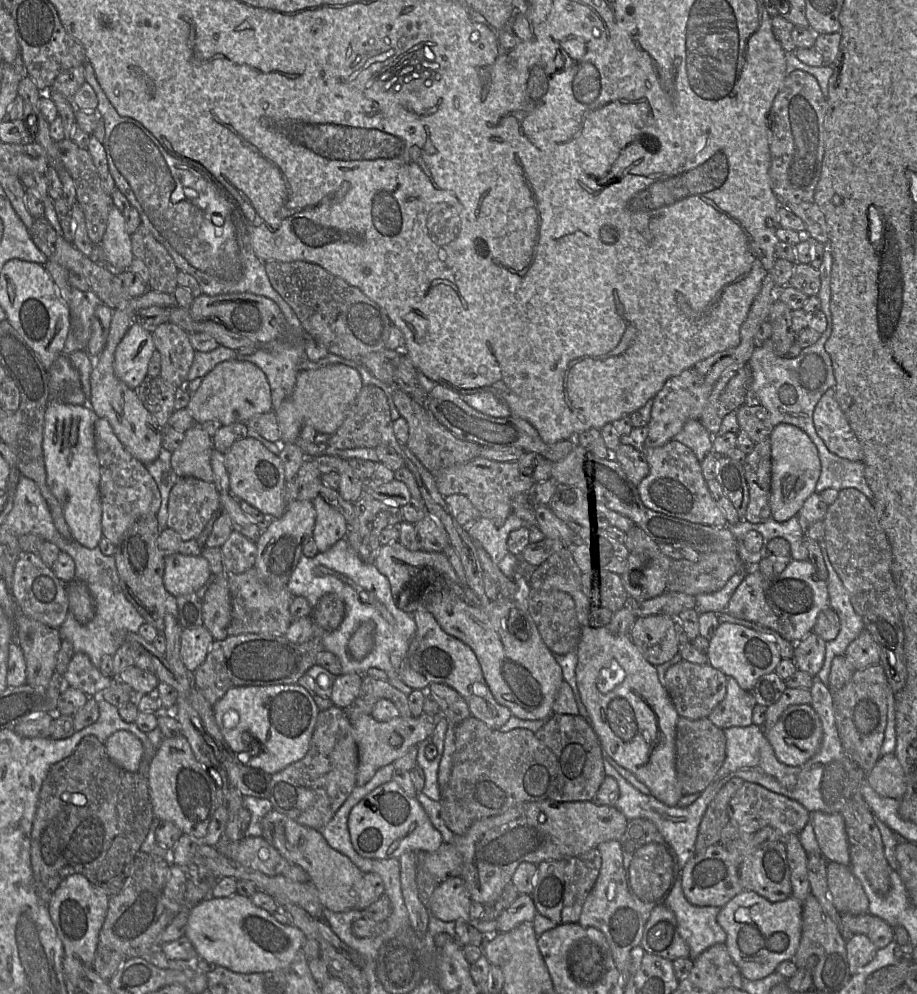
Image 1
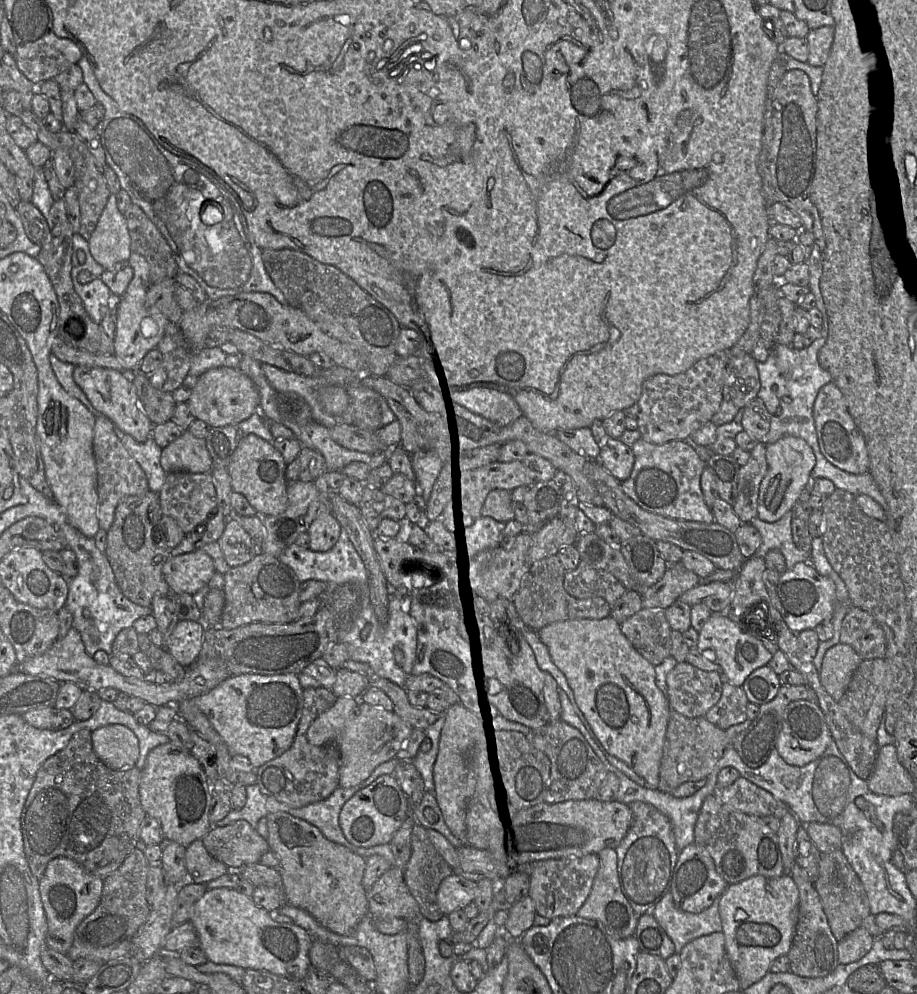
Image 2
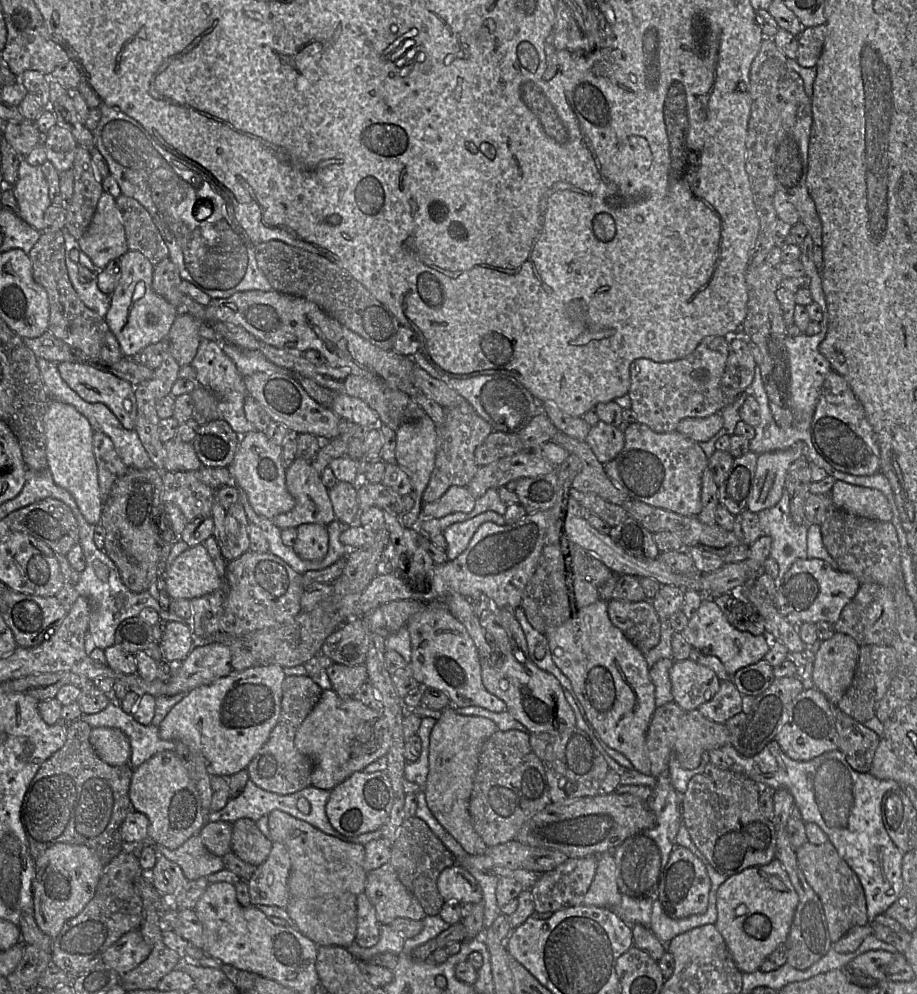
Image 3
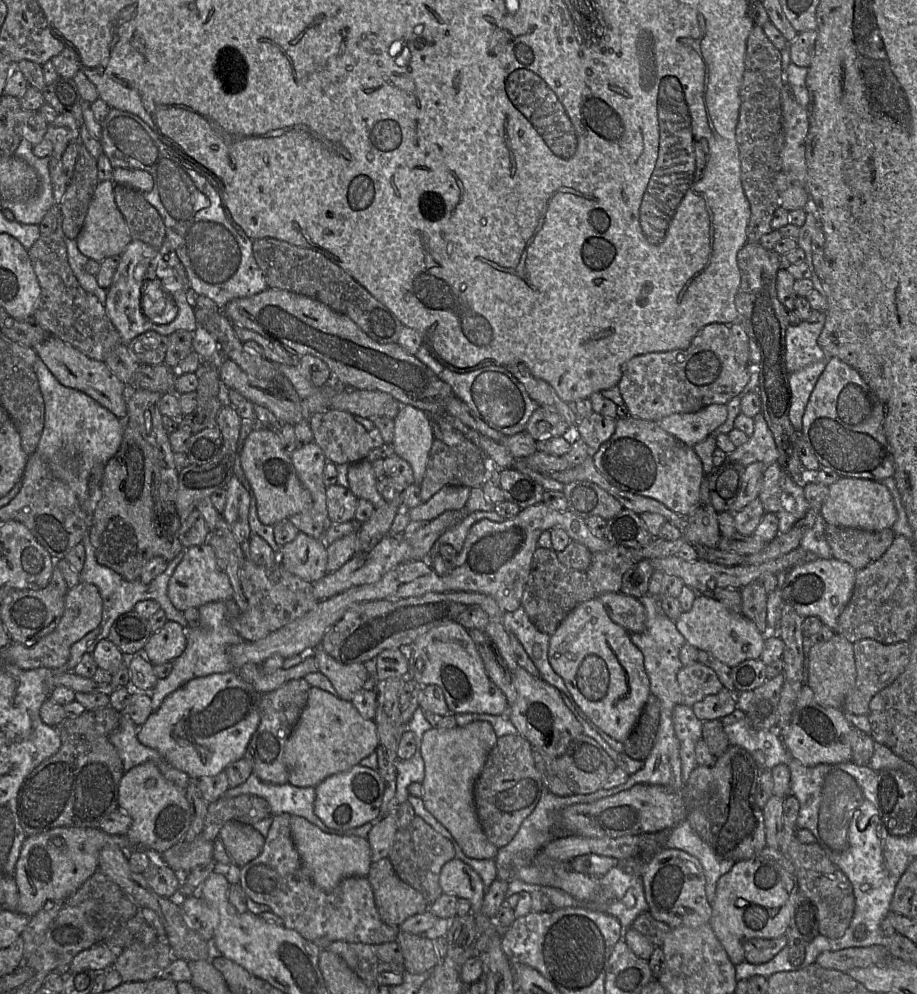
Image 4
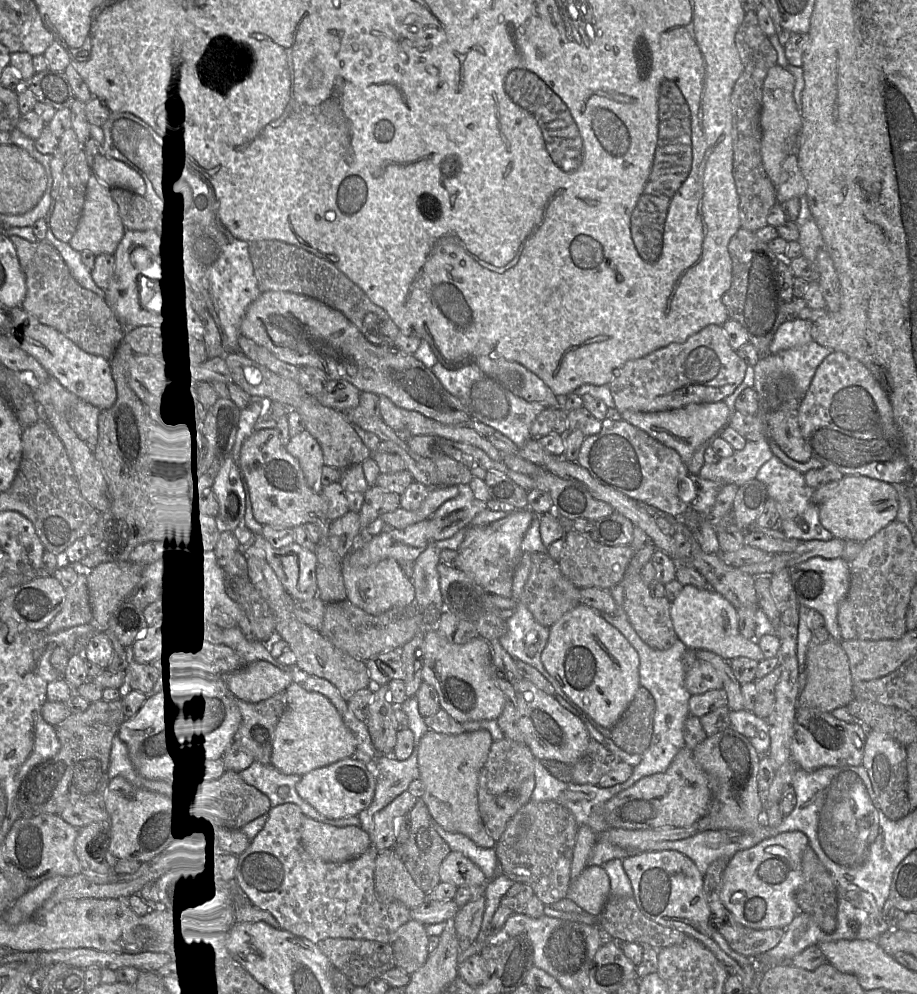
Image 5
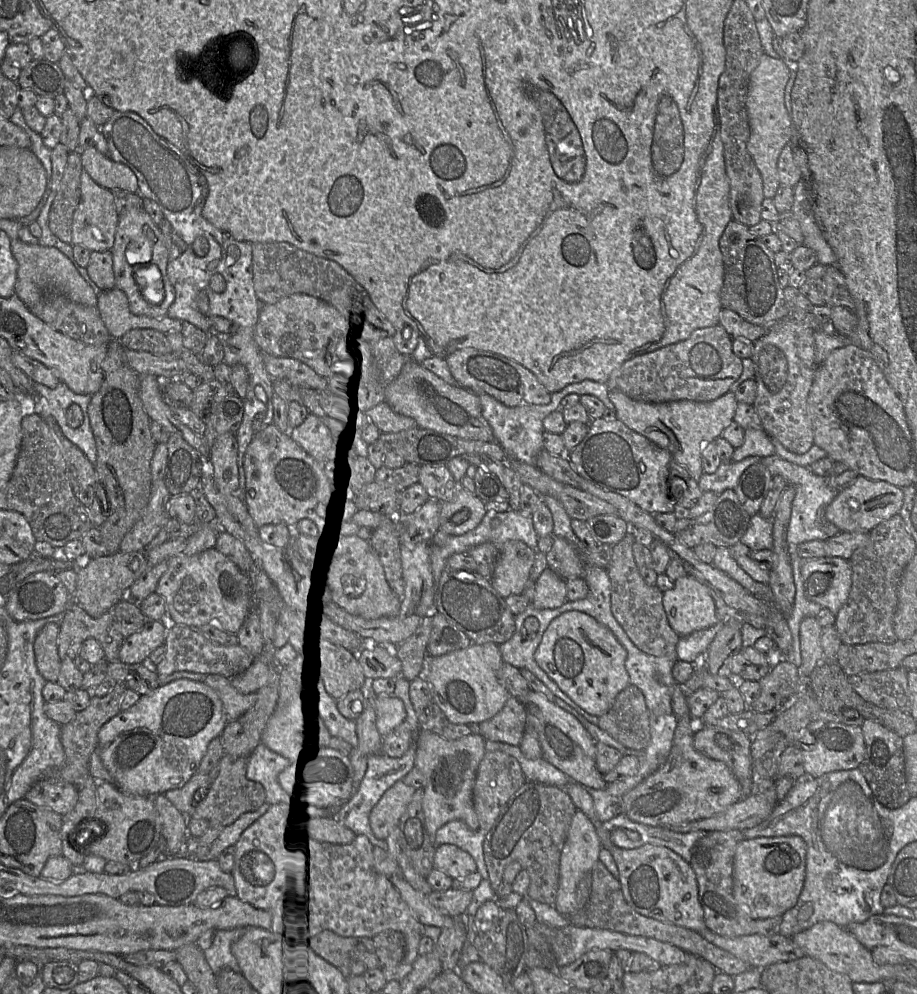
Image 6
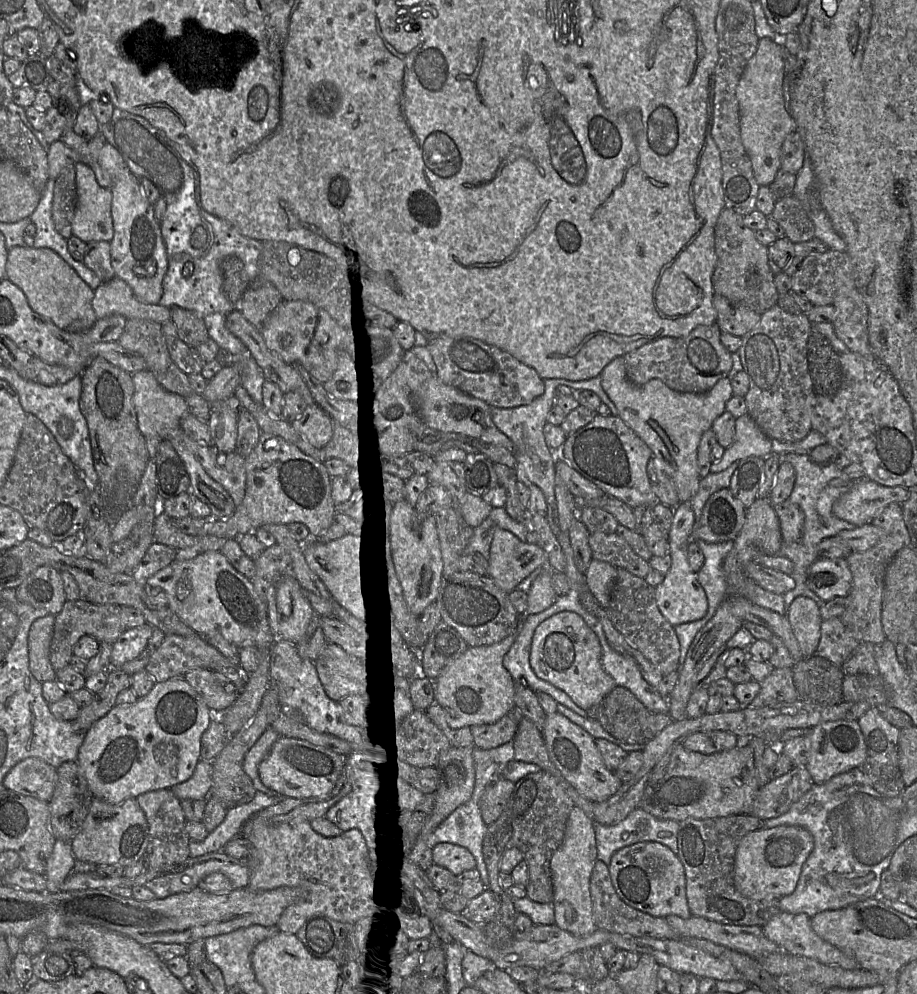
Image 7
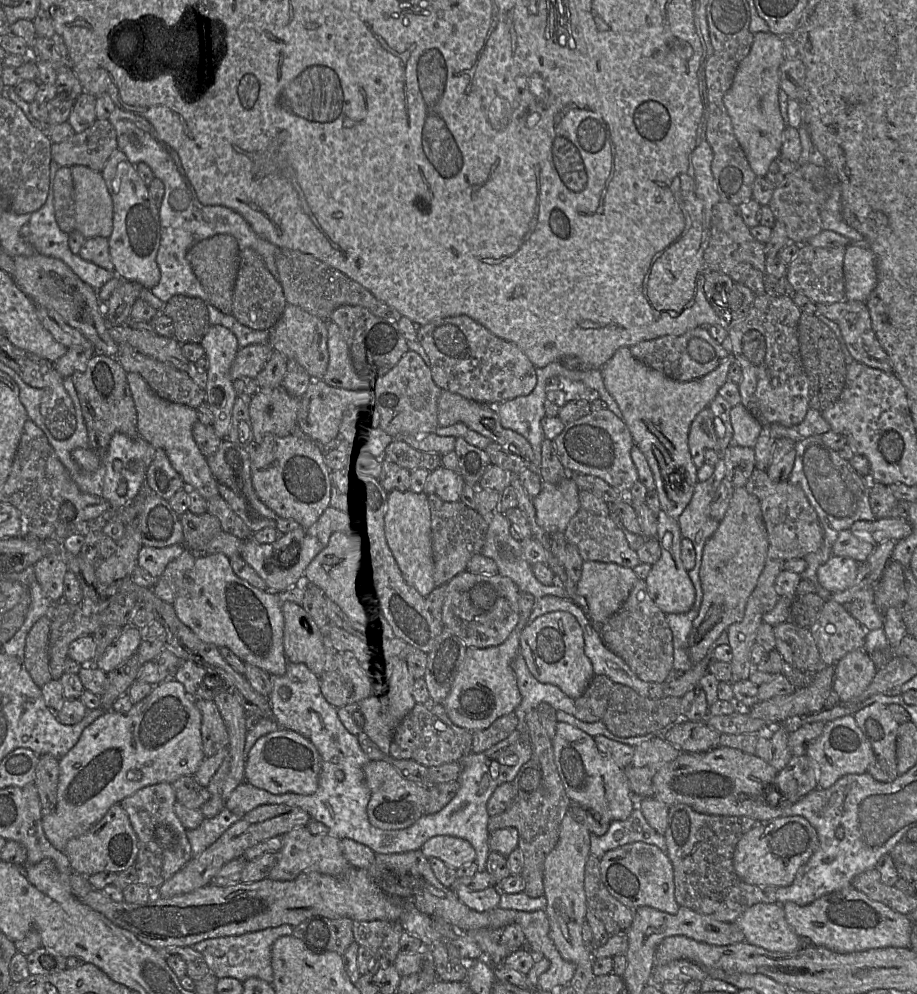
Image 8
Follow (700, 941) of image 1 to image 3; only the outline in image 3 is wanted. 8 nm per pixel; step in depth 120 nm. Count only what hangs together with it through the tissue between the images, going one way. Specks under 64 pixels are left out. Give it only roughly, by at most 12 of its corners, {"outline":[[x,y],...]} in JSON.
{"outline":[[717,892],[707,910],[685,918],[668,916],[654,899],[650,929],[665,944],[693,928],[717,921]]}

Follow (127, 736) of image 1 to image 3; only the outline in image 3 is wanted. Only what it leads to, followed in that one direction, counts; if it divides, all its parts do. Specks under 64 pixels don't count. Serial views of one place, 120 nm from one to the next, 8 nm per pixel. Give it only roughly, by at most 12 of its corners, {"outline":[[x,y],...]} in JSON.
{"outline":[[95,727],[90,743],[105,763],[129,764],[131,747],[119,729]]}

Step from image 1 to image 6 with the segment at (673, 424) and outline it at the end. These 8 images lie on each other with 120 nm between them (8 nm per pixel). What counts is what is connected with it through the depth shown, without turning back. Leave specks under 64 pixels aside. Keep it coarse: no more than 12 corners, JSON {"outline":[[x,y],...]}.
{"outline":[[719,324],[627,360],[609,391],[716,400],[743,372]]}

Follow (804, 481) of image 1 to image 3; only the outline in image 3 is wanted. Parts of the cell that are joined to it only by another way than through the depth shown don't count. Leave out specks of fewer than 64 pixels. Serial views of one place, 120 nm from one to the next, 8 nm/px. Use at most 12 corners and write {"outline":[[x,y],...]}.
{"outline":[[799,441],[758,456],[747,510],[779,502],[787,472],[805,455]]}

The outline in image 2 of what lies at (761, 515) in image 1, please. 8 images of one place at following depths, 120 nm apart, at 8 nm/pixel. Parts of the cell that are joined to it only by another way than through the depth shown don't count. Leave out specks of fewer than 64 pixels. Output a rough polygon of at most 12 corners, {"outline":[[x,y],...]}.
{"outline":[[758,442],[737,476],[732,508],[742,523],[757,517],[767,473],[766,444]]}

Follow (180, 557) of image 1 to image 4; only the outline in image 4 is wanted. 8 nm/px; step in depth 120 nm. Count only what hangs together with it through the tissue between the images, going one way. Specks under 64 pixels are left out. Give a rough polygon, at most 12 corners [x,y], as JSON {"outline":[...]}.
{"outline":[[208,543],[187,549],[169,580],[181,612],[233,598]]}

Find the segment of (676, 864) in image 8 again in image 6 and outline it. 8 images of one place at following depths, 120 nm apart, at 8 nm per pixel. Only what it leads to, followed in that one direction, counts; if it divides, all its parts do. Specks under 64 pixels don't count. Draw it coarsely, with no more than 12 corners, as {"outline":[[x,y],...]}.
{"outline":[[738,829],[707,832],[690,866],[709,930],[779,934],[782,917],[752,919],[733,895]]}

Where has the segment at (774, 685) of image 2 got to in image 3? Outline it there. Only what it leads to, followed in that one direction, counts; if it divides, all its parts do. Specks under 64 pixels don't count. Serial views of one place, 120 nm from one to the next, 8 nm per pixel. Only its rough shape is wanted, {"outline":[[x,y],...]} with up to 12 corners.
{"outline":[[763,659],[739,669],[731,681],[742,696],[763,693],[774,679]]}

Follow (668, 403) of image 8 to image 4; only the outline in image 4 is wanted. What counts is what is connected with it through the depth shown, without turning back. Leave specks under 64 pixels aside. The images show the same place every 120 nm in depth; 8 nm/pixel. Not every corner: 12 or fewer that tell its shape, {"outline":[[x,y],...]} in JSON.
{"outline":[[725,404],[655,422],[694,447],[726,421]]}

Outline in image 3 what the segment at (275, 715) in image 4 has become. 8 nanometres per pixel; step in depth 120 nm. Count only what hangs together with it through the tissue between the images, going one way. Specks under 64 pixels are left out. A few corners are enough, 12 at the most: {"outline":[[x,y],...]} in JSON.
{"outline":[[286,676],[281,711],[247,767],[258,787],[289,795],[311,786],[313,760],[297,750],[299,726],[323,689]]}

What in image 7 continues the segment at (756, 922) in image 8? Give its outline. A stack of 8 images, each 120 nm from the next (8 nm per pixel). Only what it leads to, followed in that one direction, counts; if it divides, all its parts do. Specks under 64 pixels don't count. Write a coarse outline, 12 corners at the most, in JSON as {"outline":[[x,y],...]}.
{"outline":[[780,911],[763,927],[781,951],[860,968],[820,938],[811,916]]}

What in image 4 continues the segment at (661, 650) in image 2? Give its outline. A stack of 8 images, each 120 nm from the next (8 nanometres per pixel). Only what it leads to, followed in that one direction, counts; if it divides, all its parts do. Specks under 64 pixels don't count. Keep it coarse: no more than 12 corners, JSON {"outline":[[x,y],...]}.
{"outline":[[621,592],[596,596],[611,620],[629,633],[646,629],[639,598]]}

